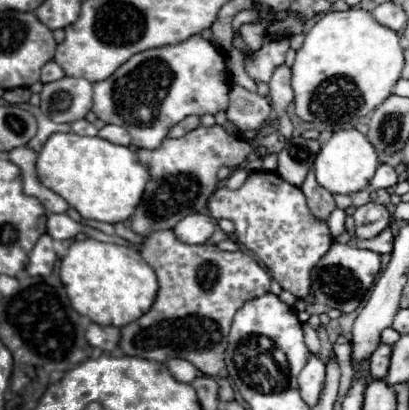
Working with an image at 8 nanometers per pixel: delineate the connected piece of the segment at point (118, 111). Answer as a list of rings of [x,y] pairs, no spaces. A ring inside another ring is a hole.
[[[192,35],[190,39],[178,45],[148,49],[148,51],[132,55],[122,67],[114,71],[114,75],[94,85],[94,109],[92,111],[104,123],[126,127],[126,131],[132,135],[132,145],[140,149],[158,149],[162,139],[168,135],[168,131],[176,123],[180,123],[184,117],[188,115],[202,117],[204,113],[216,113],[220,109],[226,109],[228,91],[230,91],[230,81],[228,81],[224,53],[214,43],[202,39],[200,35]]]

